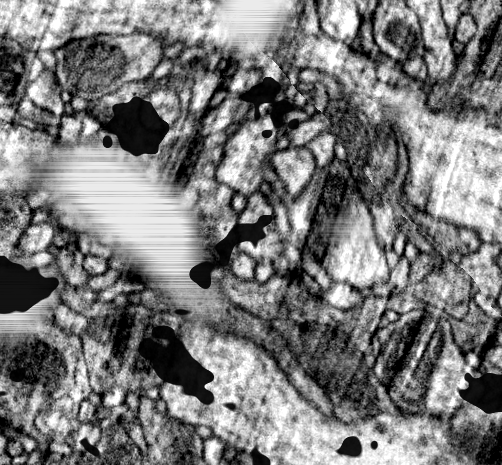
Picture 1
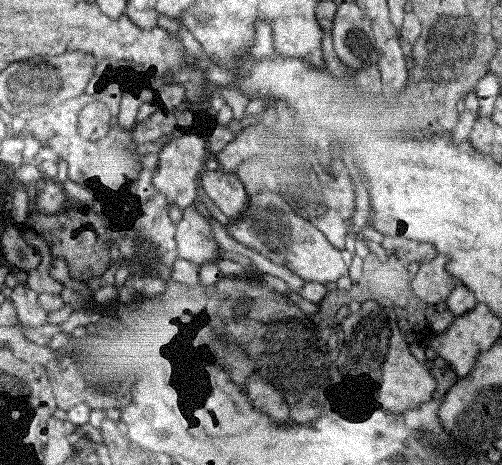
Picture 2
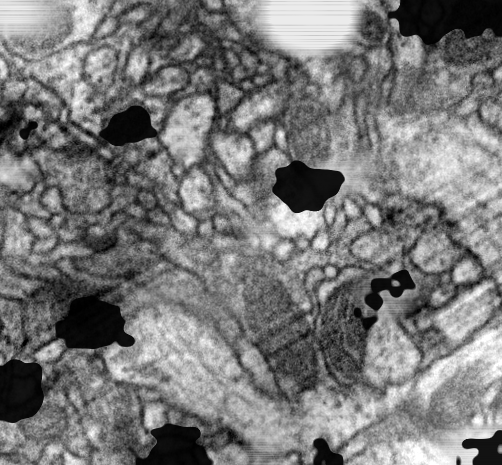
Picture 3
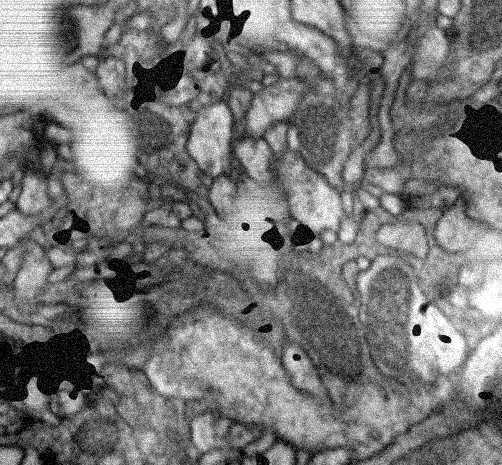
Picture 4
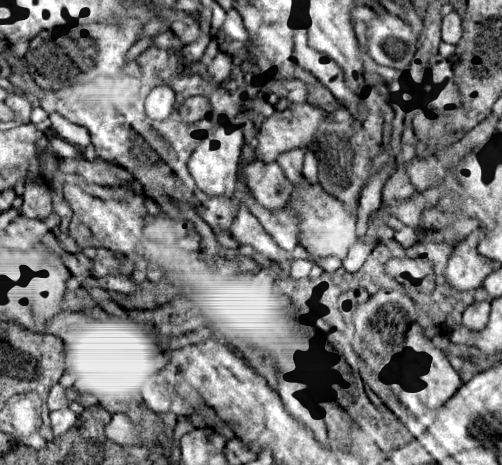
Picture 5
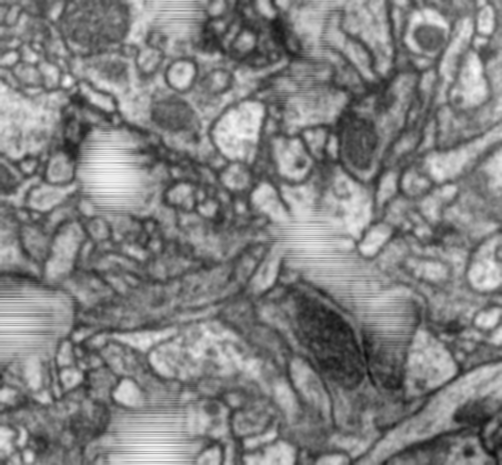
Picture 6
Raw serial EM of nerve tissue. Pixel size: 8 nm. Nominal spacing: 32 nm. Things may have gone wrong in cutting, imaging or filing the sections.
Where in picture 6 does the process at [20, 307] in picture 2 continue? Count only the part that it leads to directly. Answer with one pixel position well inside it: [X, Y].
[60, 265]

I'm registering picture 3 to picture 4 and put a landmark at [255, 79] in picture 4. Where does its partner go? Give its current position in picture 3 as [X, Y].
[246, 77]

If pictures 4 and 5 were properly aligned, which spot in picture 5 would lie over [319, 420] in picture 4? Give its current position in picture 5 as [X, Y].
[316, 448]

